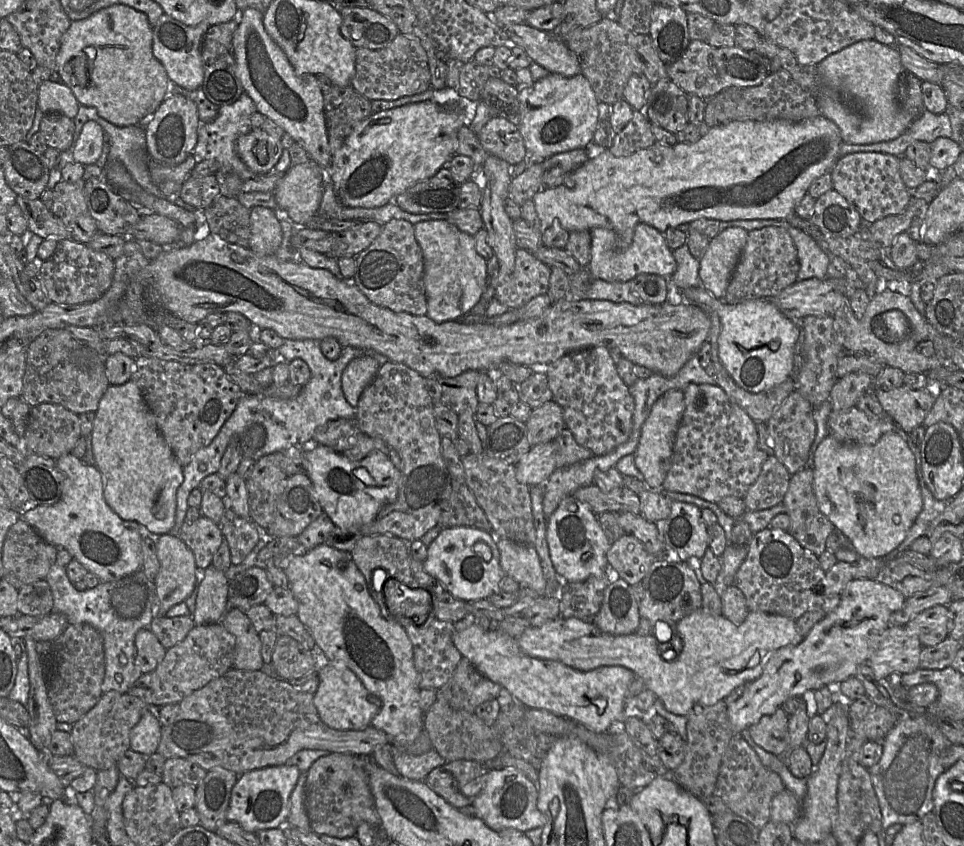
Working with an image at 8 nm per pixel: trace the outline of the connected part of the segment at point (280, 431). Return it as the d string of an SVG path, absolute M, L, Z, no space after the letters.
M285 339L283 345L277 351L280 361L289 363L294 359L303 360L311 372L309 381L302 386L300 393L293 399L276 400L262 395L243 395L240 398L233 414L212 442L208 446L199 449L190 463L182 467L184 480L177 490L175 524L169 534L178 537L189 508L188 497L191 491L199 488L205 477L218 473L223 454L230 441L237 440L242 457L255 461L263 456L281 452L294 446L310 449L311 445L314 444L314 432L318 427L339 418L356 417L356 408L348 403L342 390L341 377L349 362L354 358L363 356L376 359L380 366L389 361L386 356L374 350L352 346L342 347L339 358L331 361L323 355L320 342L315 339Z

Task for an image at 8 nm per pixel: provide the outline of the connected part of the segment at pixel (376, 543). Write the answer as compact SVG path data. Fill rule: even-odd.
M379 534L364 536L357 541L354 548L349 552L363 574L373 599L380 606L381 613L387 617L390 613L385 604L383 586L386 579L394 577L409 588L422 588L415 579L410 566L410 543L394 535Z

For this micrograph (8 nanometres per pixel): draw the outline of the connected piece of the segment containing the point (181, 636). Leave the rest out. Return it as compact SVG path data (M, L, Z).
M167 616L155 617L149 630L156 636L158 641L169 649L185 639L190 630L195 626L191 616Z

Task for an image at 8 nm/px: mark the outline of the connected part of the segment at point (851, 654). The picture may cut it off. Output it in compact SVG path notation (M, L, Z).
M852 579L845 587L839 605L813 626L804 640L796 646L775 651L768 659L762 675L747 685L742 696L727 705L728 718L734 735L759 722L763 716L773 715L789 698L808 698L815 691L829 684L840 684L854 677L857 667L867 663L876 650L882 634L890 626L890 616L903 606L906 597L898 590L873 579Z

